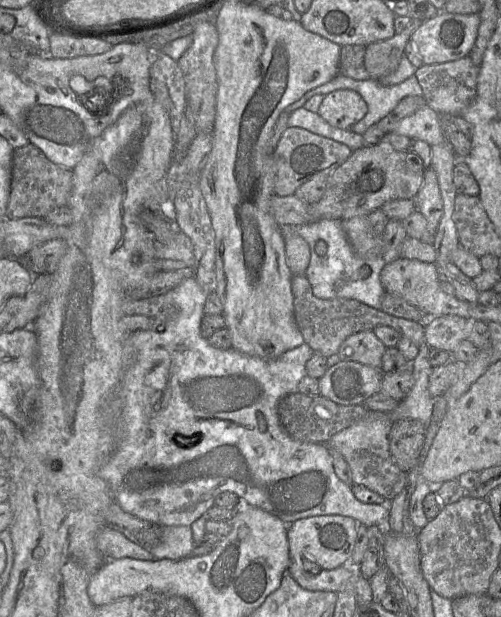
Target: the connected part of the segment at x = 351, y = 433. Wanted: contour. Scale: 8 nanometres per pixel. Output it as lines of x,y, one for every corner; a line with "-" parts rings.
369,411
365,417
351,426
334,434
326,443
331,451
339,452
348,464
353,484
364,486
381,495
386,501
391,501
404,488
407,481
407,472
402,471
393,461
389,450
389,432
393,422
388,412

